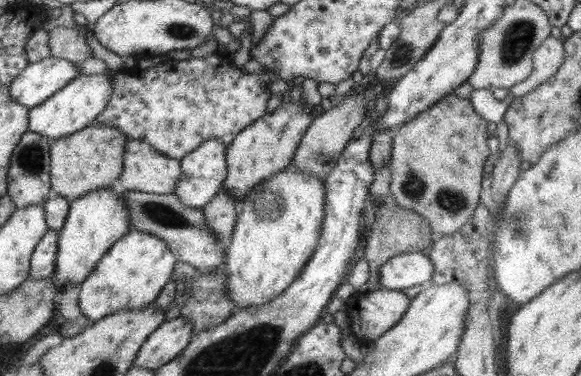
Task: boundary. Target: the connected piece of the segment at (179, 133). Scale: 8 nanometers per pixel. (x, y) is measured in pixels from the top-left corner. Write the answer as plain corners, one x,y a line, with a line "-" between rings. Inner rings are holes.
216,50
205,59
191,57
168,62
166,65
162,63
155,65
150,71
138,68
130,71
122,69
121,72
112,75
112,95
96,122
118,128
130,140
145,141
156,151
172,159
181,160
187,153
209,139
219,139
224,145
229,146
236,134
265,115
272,93
269,91
269,77
245,72
242,67
236,66
232,55
228,52
226,53
228,61
222,61
224,54

